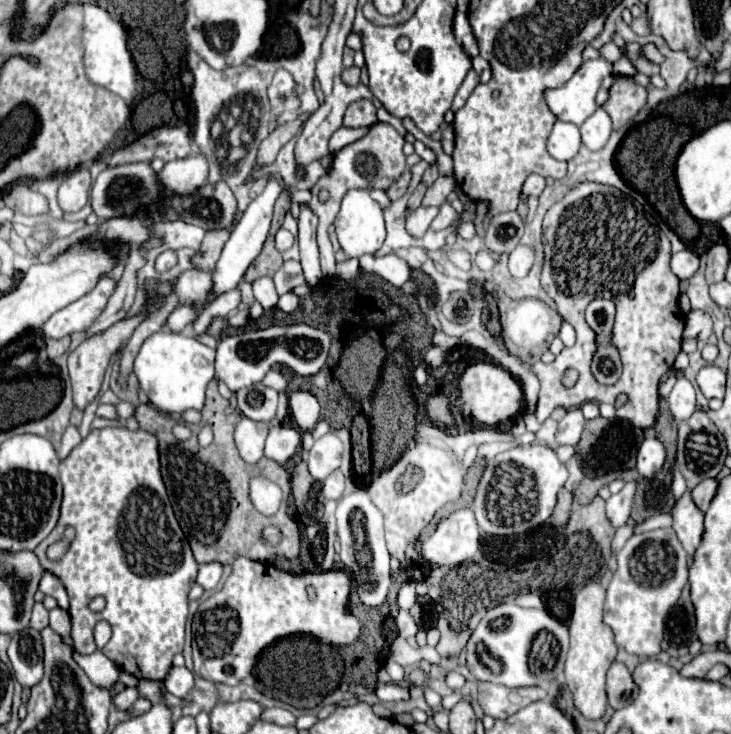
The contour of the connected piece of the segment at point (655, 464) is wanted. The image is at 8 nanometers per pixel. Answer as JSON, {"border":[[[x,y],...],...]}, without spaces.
{"border":[[[653,436],[645,438],[643,444],[639,446],[639,454],[637,454],[637,472],[643,478],[653,478],[661,470],[663,462],[665,462],[663,444]]]}

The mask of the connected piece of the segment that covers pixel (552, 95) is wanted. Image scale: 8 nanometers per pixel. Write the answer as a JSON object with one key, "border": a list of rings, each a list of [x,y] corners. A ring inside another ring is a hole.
{"border":[[[605,58],[583,62],[567,84],[545,90],[545,102],[549,110],[557,116],[557,120],[581,126],[597,110],[595,94],[603,76],[611,72],[613,64]]]}

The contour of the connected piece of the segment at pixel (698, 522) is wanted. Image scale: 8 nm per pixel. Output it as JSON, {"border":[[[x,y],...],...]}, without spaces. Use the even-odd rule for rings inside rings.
{"border":[[[689,488],[673,508],[673,530],[687,552],[687,564],[693,566],[693,554],[699,548],[705,532],[705,514],[693,502]]]}

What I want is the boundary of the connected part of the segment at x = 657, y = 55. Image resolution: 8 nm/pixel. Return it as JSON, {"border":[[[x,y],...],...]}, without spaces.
{"border":[[[643,44],[639,48],[639,54],[641,54],[641,58],[645,58],[645,60],[649,60],[653,64],[661,64],[665,60],[665,56],[659,52],[659,48],[655,44]]]}

